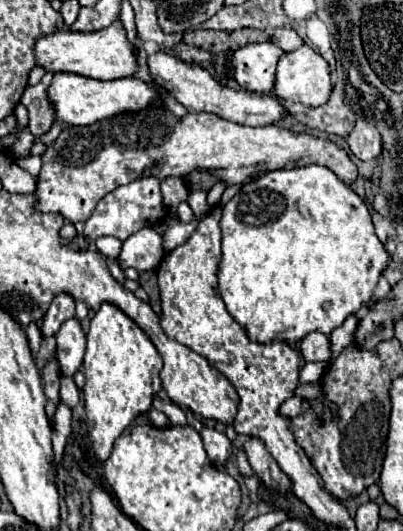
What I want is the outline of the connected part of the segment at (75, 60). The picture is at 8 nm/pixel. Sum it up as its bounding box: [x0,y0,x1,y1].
[33,22,135,80]

